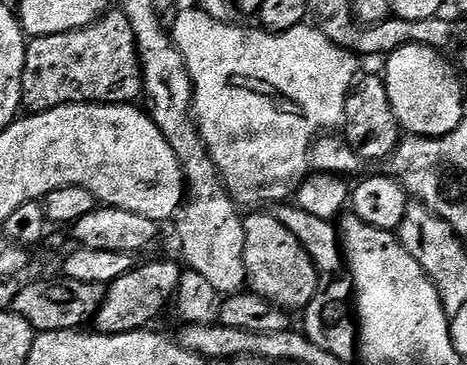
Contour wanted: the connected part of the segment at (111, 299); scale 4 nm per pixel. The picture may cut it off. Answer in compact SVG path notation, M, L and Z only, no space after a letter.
M152 260L149 264L133 267L132 271L126 273L122 278L118 278L113 284L107 285L104 293L104 301L100 307L100 313L95 318L95 331L103 332L105 336L114 334L126 334L127 332L138 332L147 329L164 312L164 307L169 307L170 301L176 295L176 286L180 281L182 271L181 265L175 264L172 260Z

